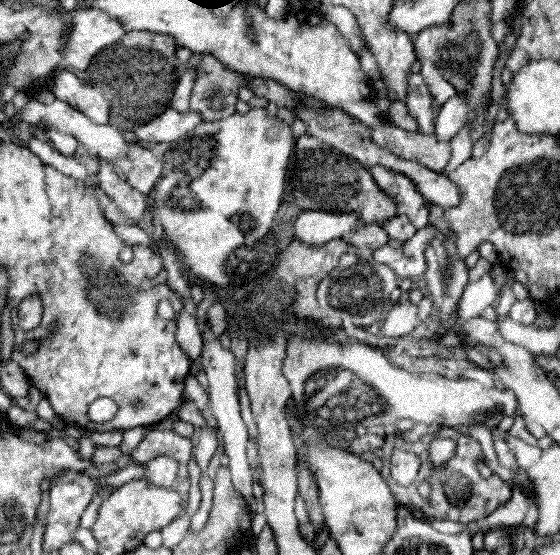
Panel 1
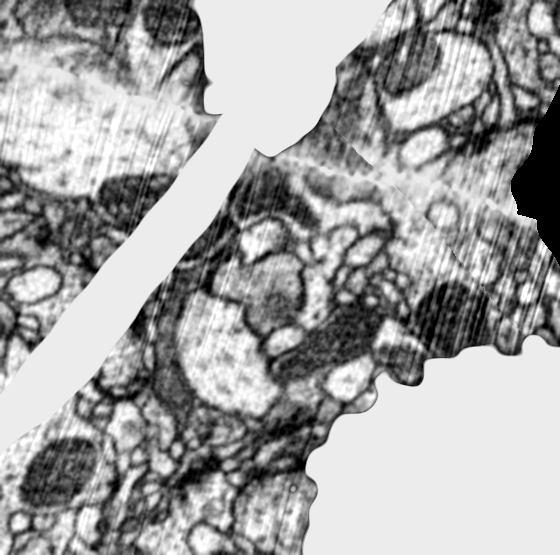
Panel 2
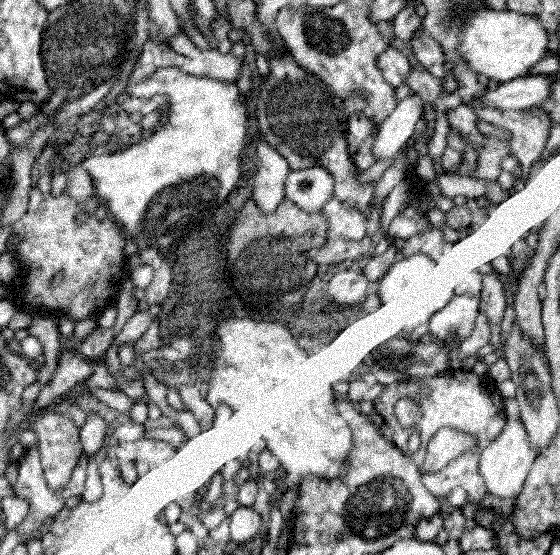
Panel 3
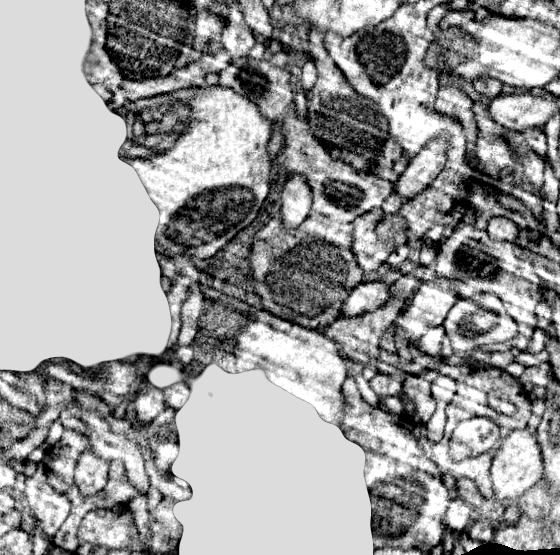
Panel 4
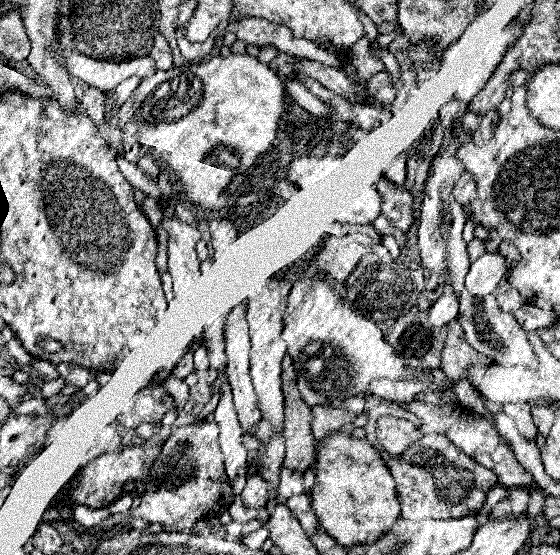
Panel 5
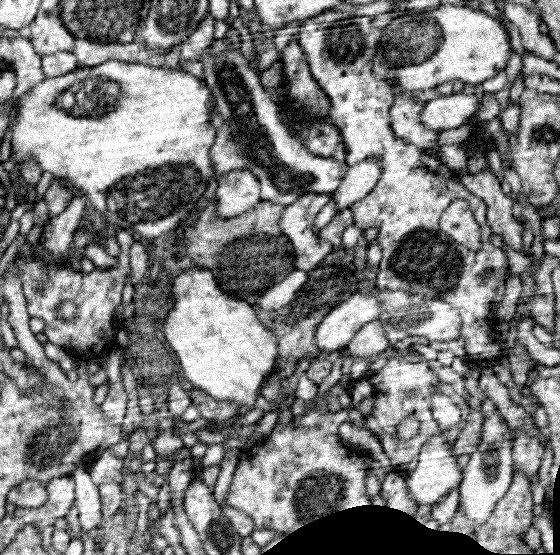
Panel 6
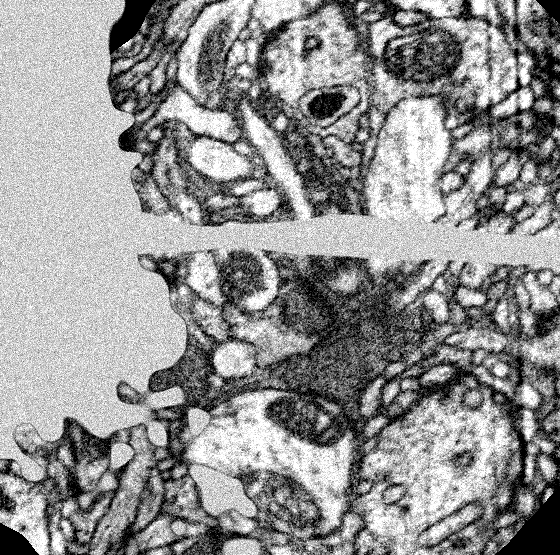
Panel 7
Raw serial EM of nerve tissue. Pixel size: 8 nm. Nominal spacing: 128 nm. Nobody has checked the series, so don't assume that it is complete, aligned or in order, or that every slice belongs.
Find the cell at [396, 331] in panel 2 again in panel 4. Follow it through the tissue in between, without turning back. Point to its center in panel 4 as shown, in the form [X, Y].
[473, 322]

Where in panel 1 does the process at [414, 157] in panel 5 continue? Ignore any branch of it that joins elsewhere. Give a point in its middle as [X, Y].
[419, 100]

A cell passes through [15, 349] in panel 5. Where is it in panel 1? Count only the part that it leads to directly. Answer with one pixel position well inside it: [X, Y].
[45, 411]

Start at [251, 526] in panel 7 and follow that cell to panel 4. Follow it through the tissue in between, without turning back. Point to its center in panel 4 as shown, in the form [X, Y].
[339, 193]

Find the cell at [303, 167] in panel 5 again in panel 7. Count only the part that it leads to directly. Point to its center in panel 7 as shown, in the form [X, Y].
[236, 358]

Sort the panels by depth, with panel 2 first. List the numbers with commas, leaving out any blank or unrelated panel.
2, 6, 4, 3, 7, 1, 5

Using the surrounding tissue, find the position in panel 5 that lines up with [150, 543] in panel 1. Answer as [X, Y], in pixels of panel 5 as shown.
[133, 498]

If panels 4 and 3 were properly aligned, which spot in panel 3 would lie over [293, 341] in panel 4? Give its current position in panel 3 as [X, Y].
[255, 334]

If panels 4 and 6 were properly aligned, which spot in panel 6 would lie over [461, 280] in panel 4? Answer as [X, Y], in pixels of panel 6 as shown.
[408, 272]

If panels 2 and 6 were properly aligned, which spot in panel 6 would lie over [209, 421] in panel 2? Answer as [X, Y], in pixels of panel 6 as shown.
[197, 391]

